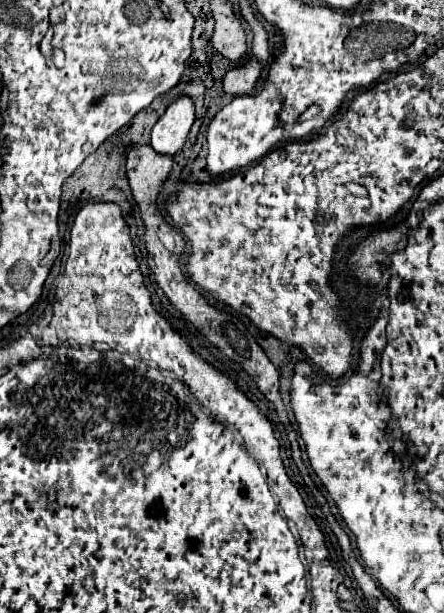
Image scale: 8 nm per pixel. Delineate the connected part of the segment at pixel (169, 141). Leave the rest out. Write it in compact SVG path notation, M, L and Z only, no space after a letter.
M181 97L179 101L171 103L165 115L159 117L151 129L151 147L163 155L175 155L183 147L193 121L195 107L189 97Z

